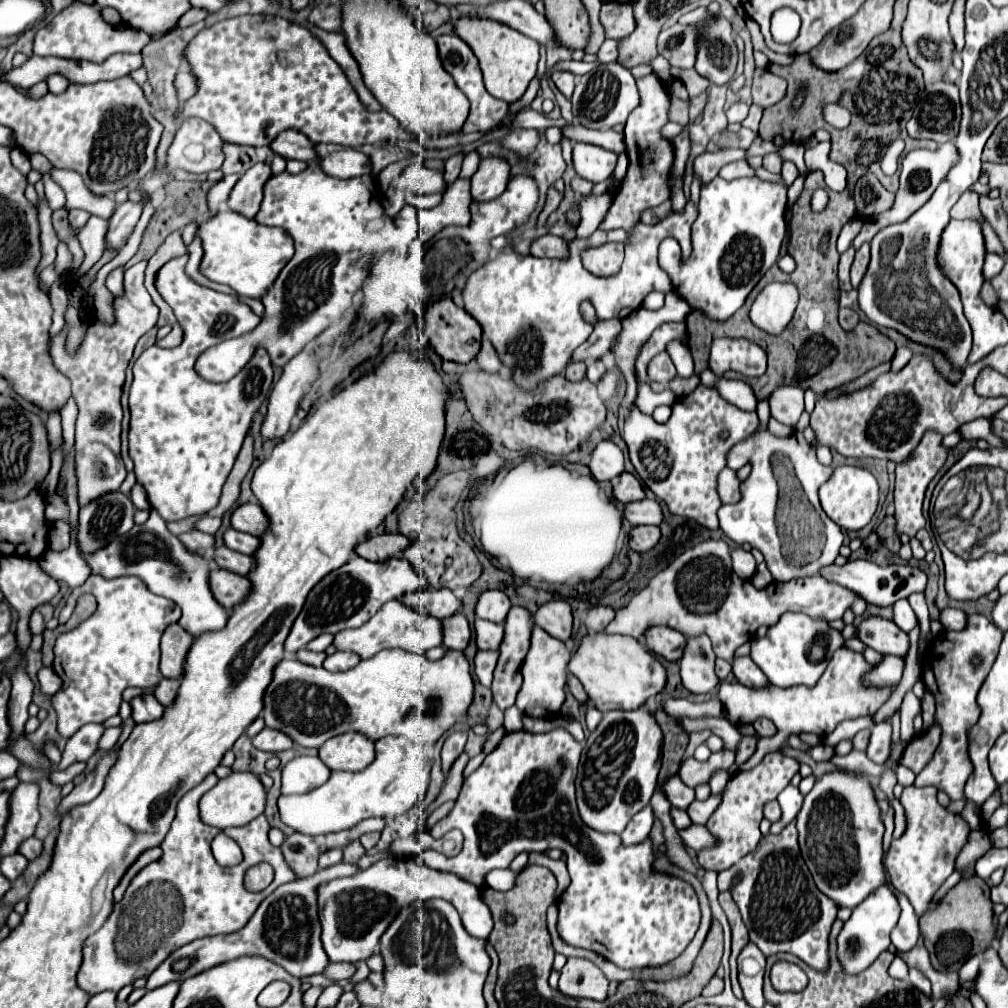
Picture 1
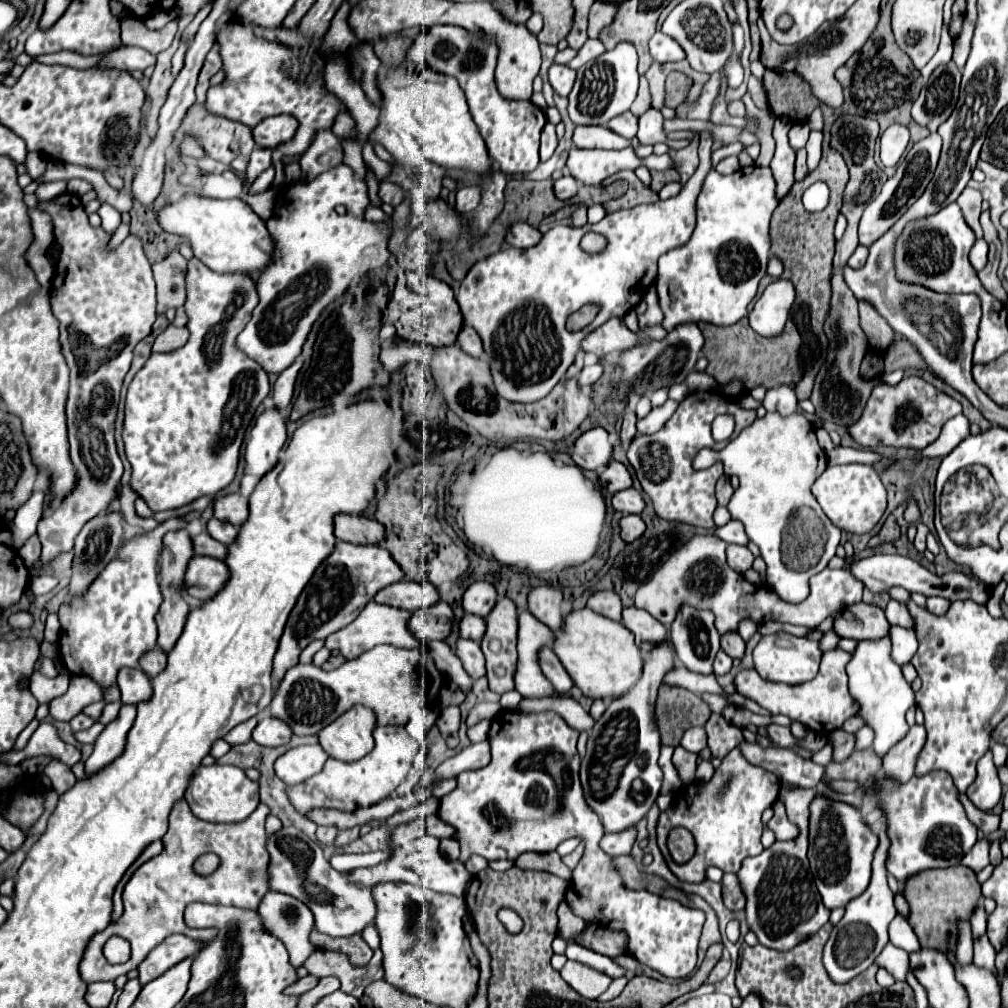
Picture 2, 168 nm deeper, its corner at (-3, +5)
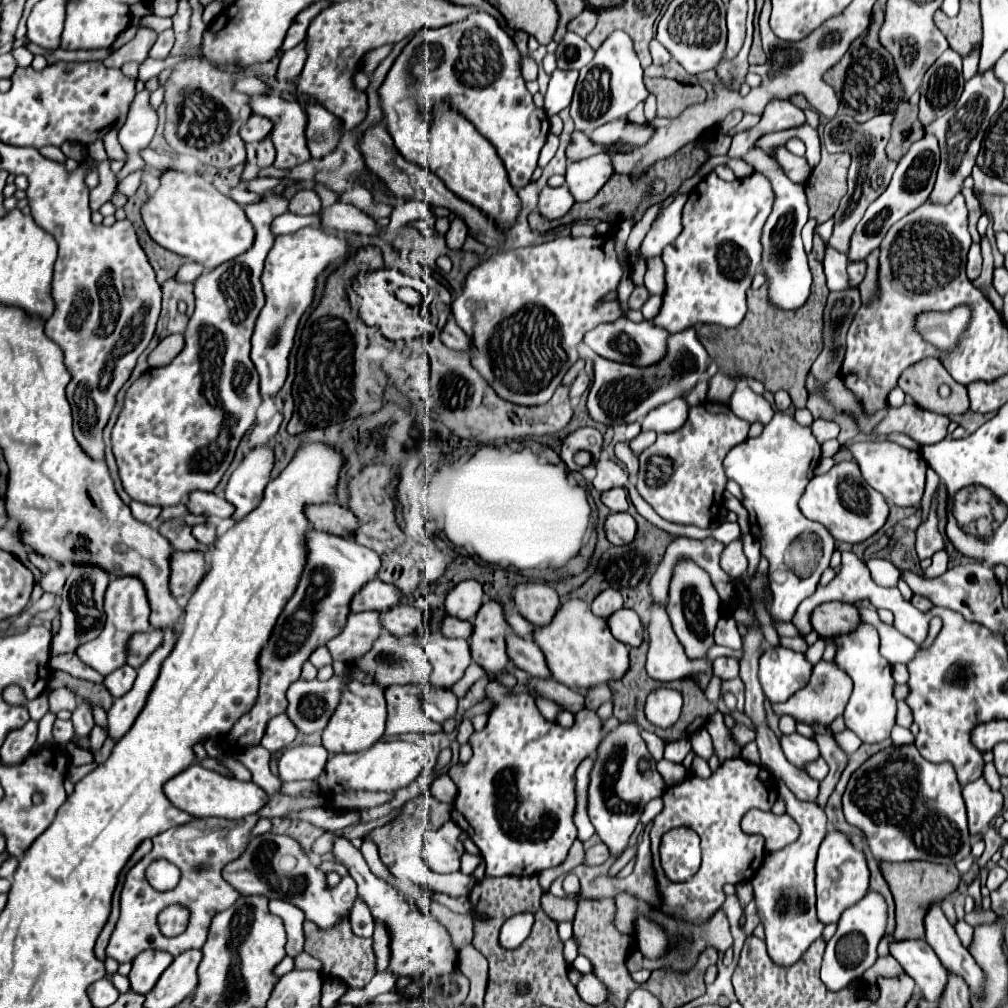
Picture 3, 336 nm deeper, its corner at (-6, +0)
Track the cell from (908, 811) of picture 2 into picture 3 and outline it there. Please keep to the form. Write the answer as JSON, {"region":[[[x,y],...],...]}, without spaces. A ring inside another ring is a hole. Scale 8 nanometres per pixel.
{"region":[[[914,744],[886,748],[866,760],[850,778],[842,796],[844,816],[868,838],[870,850],[878,862],[928,860],[934,864],[956,862],[958,850],[970,854],[970,832],[962,788],[950,764],[930,764],[922,760]],[[900,798],[914,798],[912,812],[900,824]]]}

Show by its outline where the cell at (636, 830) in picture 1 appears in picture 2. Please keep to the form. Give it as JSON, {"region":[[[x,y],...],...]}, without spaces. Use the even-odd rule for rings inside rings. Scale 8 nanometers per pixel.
{"region":[[[631,827],[627,831],[621,831],[619,835],[603,835],[599,847],[611,857],[629,855],[629,851],[635,843],[635,837],[637,837],[637,831],[635,831],[635,827]]]}

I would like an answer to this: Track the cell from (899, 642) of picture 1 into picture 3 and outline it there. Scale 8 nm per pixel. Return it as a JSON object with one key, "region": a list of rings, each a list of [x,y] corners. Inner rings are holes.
{"region":[[[826,602],[812,612],[812,628],[826,640],[854,632],[860,622],[858,608],[846,602]]]}

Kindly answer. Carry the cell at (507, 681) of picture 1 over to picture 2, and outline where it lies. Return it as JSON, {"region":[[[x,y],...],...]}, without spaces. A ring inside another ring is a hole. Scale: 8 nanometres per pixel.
{"region":[[[499,599],[491,613],[485,617],[487,631],[481,637],[481,651],[485,655],[485,667],[487,667],[487,679],[489,689],[503,695],[513,689],[513,675],[517,665],[517,651],[515,651],[515,639],[517,639],[517,611],[515,603],[511,599]]]}

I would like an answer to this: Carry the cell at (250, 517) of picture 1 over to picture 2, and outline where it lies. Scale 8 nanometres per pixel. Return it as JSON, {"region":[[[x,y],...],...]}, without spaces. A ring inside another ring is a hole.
{"region":[[[239,493],[217,497],[213,501],[213,517],[239,527],[239,523],[247,519],[247,499]]]}

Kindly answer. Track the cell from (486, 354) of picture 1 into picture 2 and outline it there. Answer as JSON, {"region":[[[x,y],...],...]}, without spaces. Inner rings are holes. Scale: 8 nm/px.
{"region":[[[463,325],[463,329],[459,331],[459,335],[457,335],[457,345],[459,345],[465,353],[469,353],[469,355],[473,355],[473,357],[483,357],[481,339],[479,339],[479,335],[475,333],[475,329],[471,329],[471,327],[467,327],[467,325]]]}

